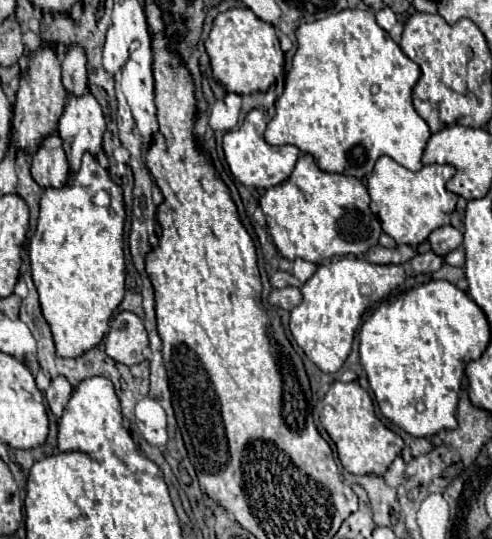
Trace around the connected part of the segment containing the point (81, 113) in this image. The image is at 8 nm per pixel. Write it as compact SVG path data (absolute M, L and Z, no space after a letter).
M85 92L81 96L67 96L57 132L63 138L65 154L71 168L79 164L83 152L97 154L101 150L105 116L91 92Z

